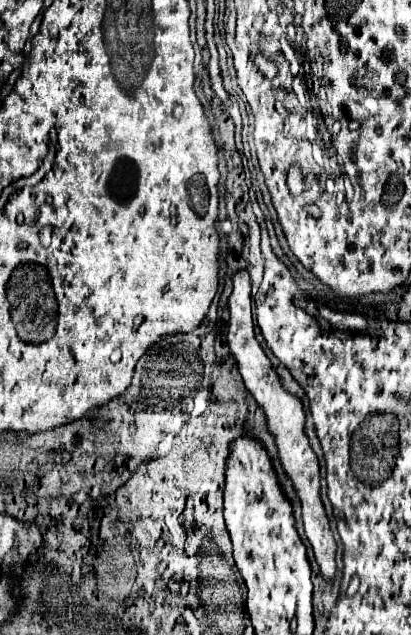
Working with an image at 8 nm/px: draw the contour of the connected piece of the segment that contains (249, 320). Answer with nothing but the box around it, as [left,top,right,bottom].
[227,268,337,582]

